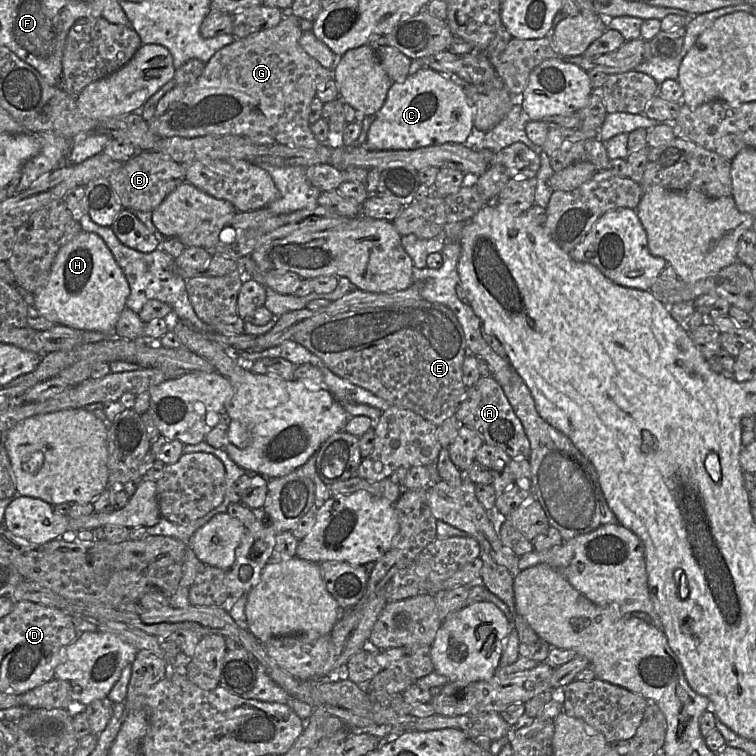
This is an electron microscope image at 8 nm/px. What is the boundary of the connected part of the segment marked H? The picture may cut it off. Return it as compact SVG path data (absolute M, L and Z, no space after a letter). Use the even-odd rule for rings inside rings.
M82 230L57 252L47 284L35 293L34 307L55 324L112 335L129 295L126 276L105 241Z

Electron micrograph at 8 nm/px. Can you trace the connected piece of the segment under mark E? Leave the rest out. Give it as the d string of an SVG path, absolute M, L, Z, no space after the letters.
M406 300L336 315L316 314L302 323L291 339L319 357L340 378L370 391L391 406L415 412L436 426L455 415L467 390L462 365L468 347L462 327L449 308L436 302Z

